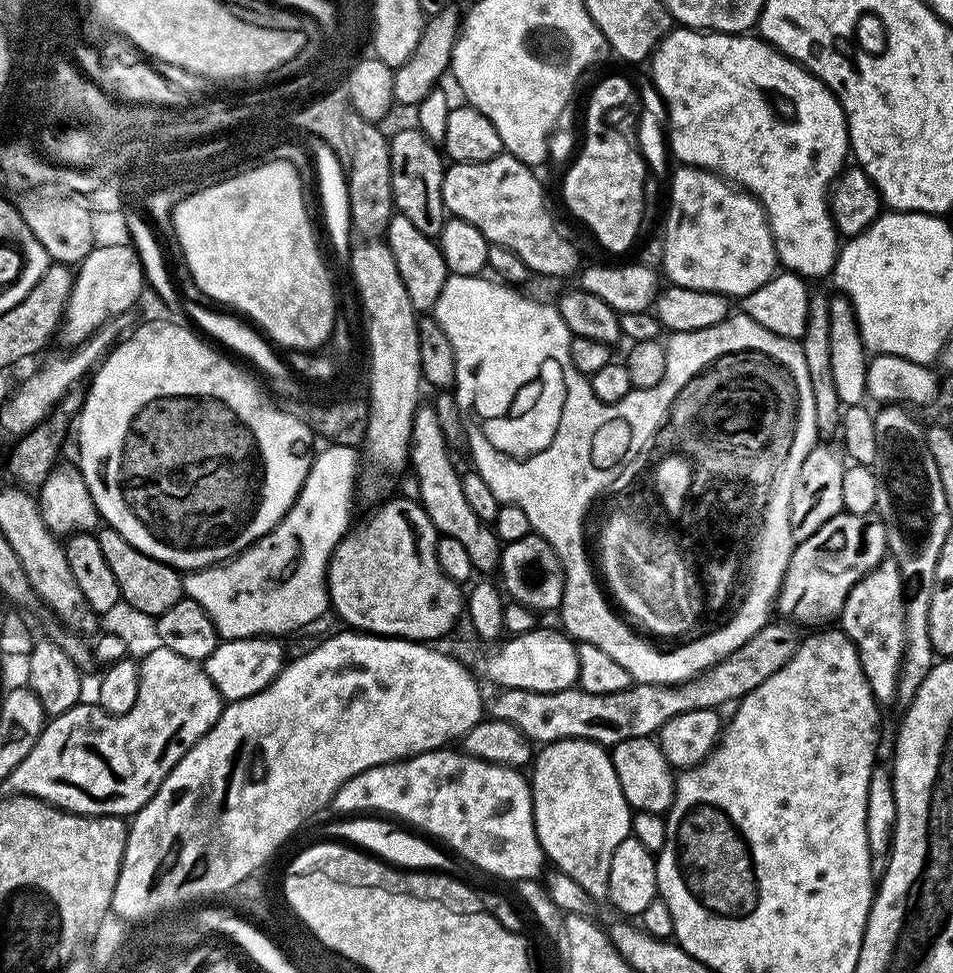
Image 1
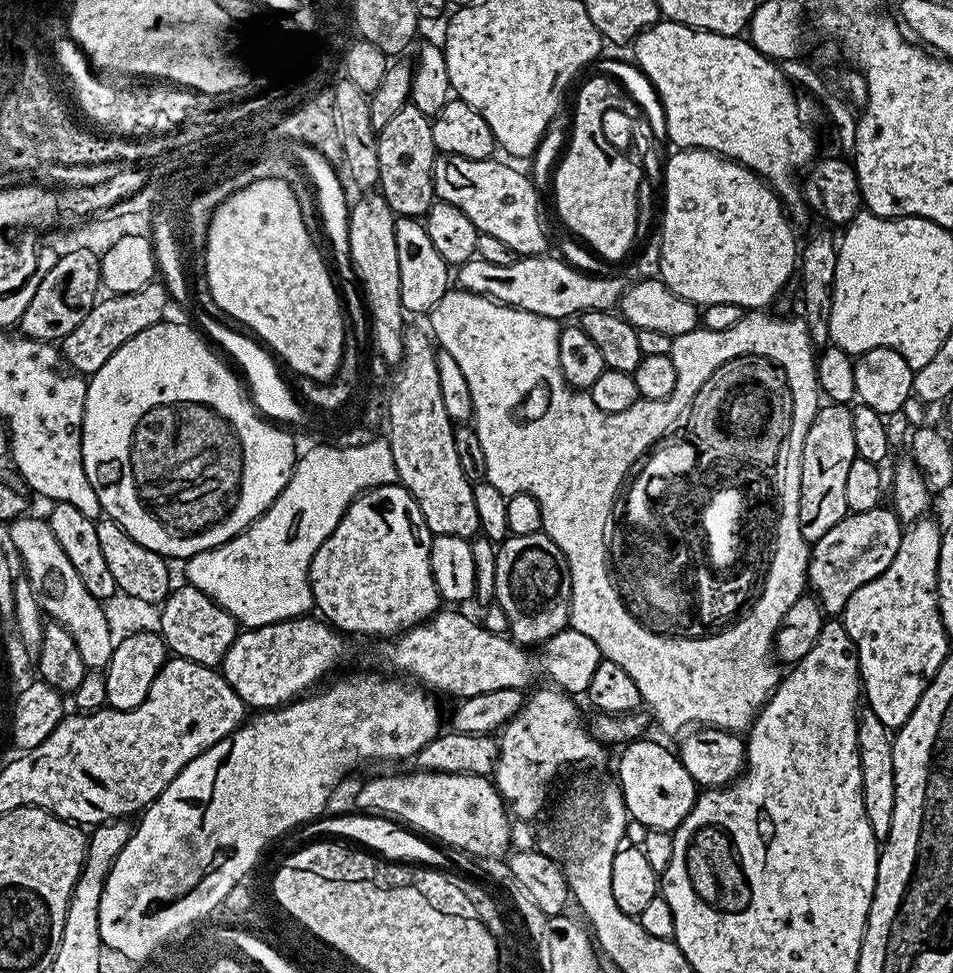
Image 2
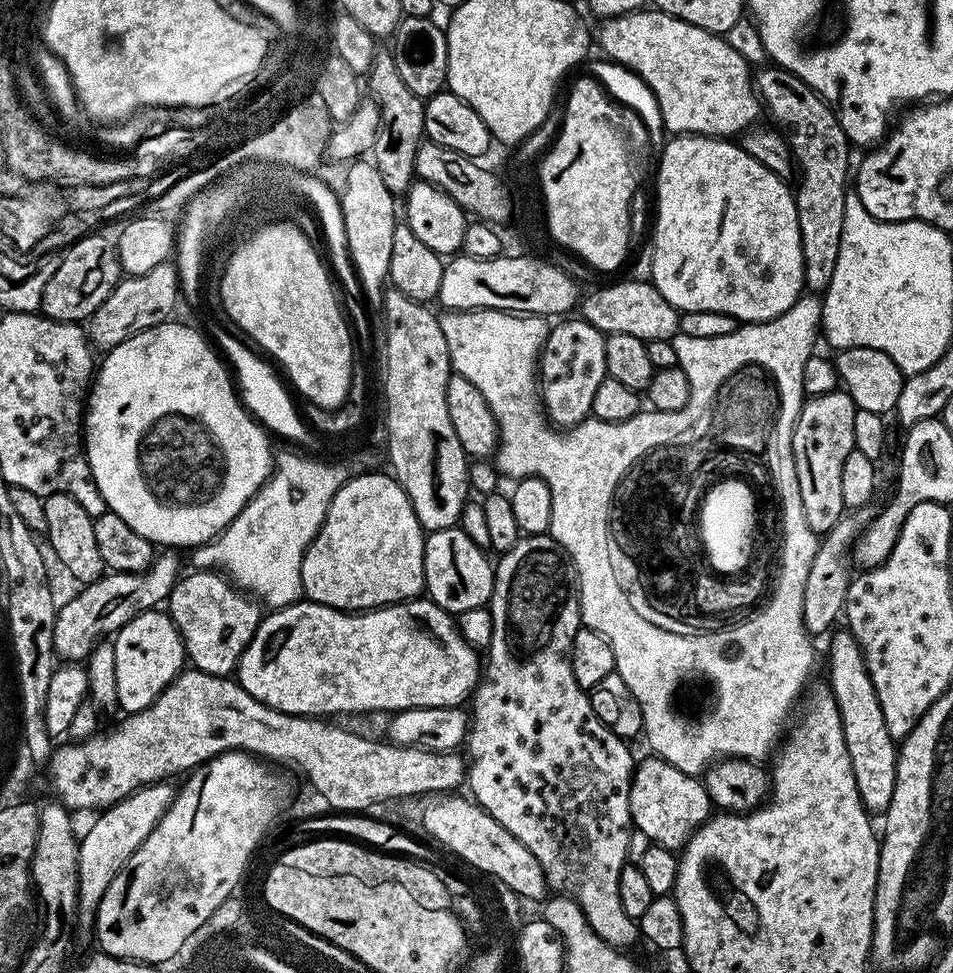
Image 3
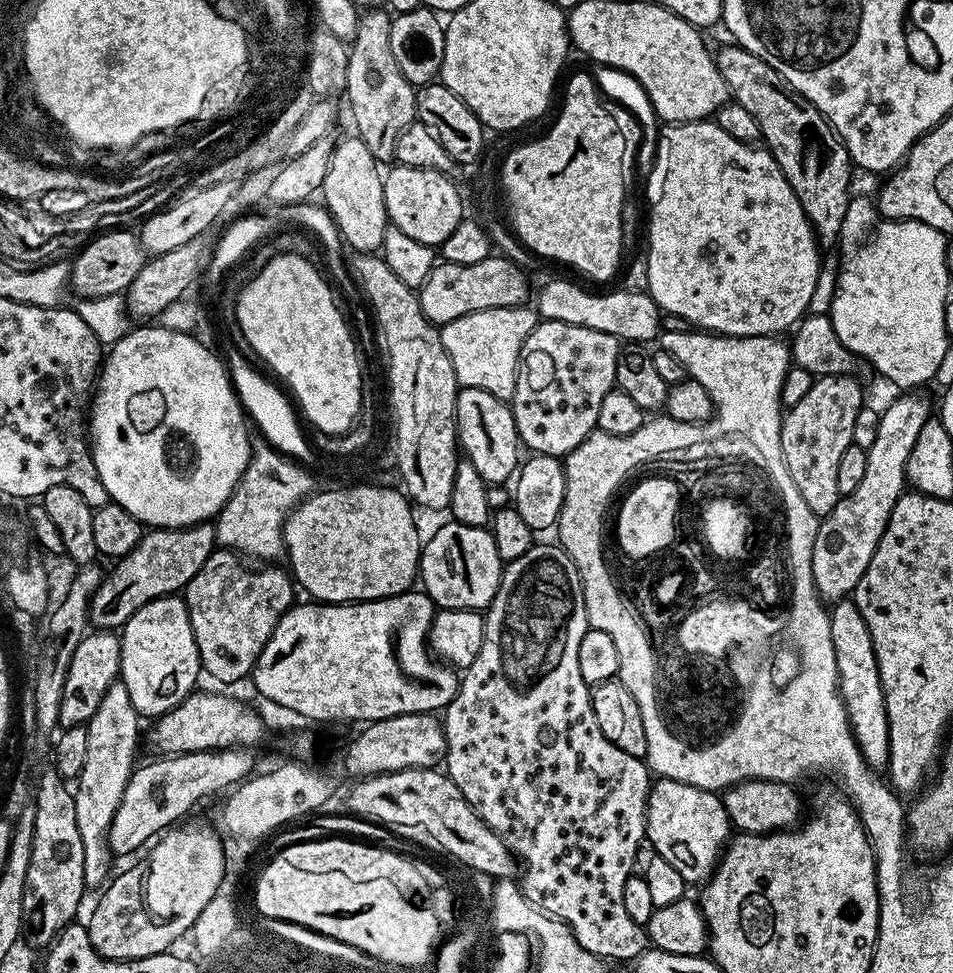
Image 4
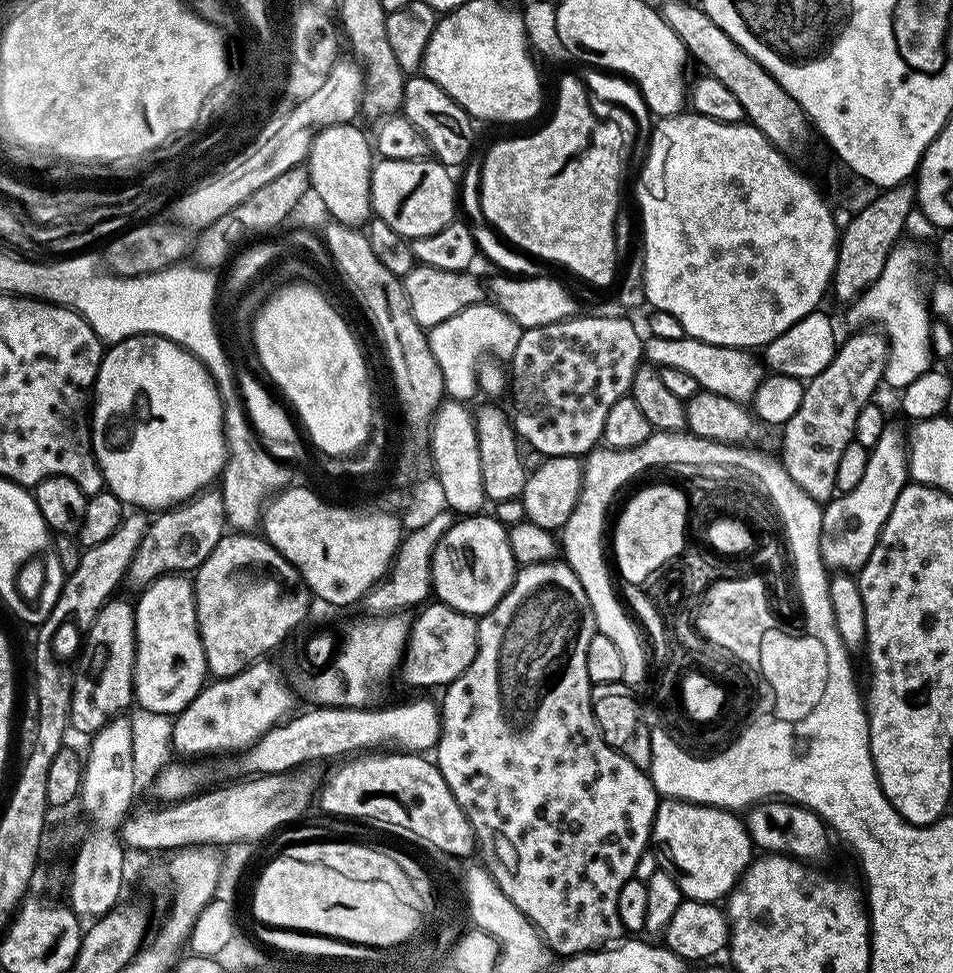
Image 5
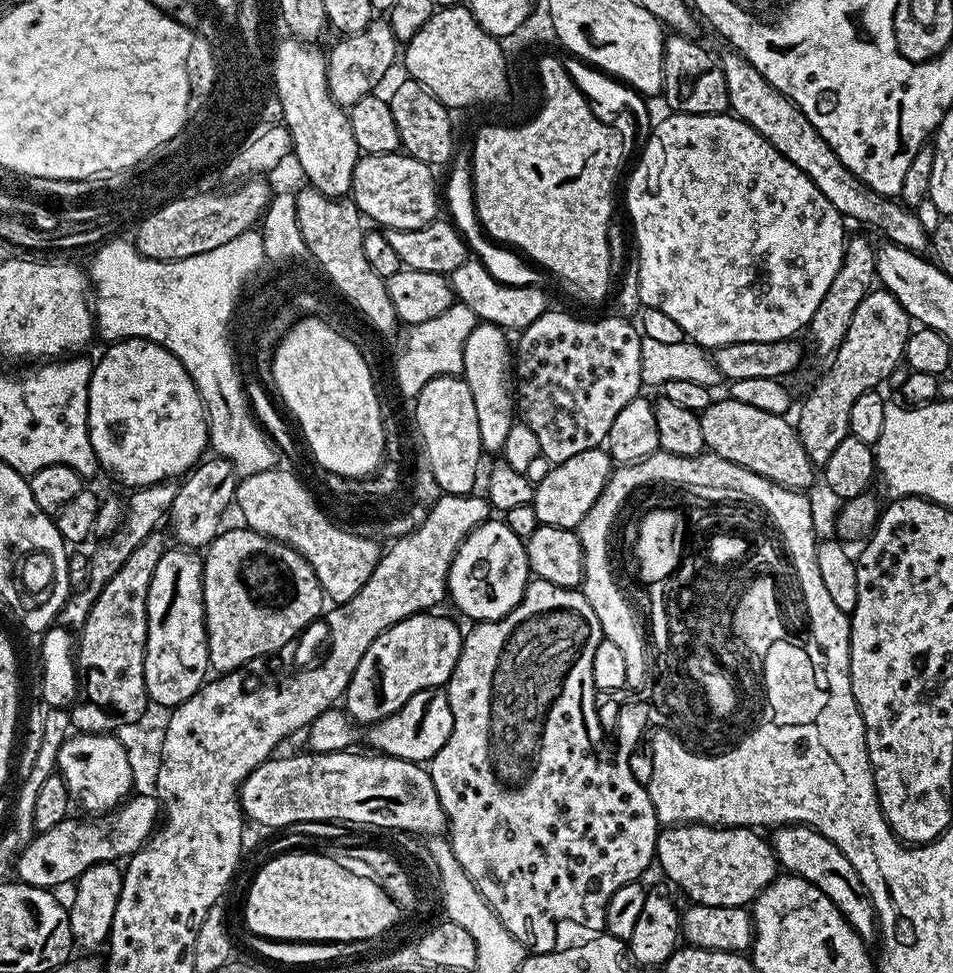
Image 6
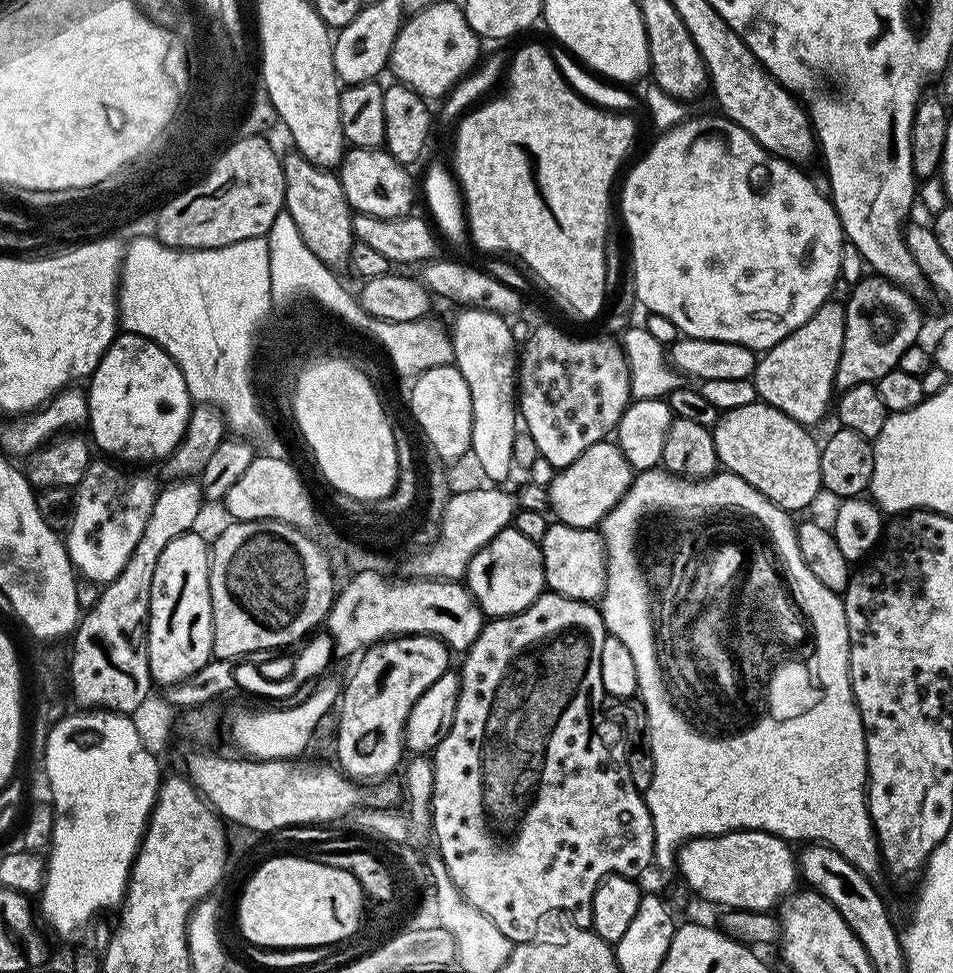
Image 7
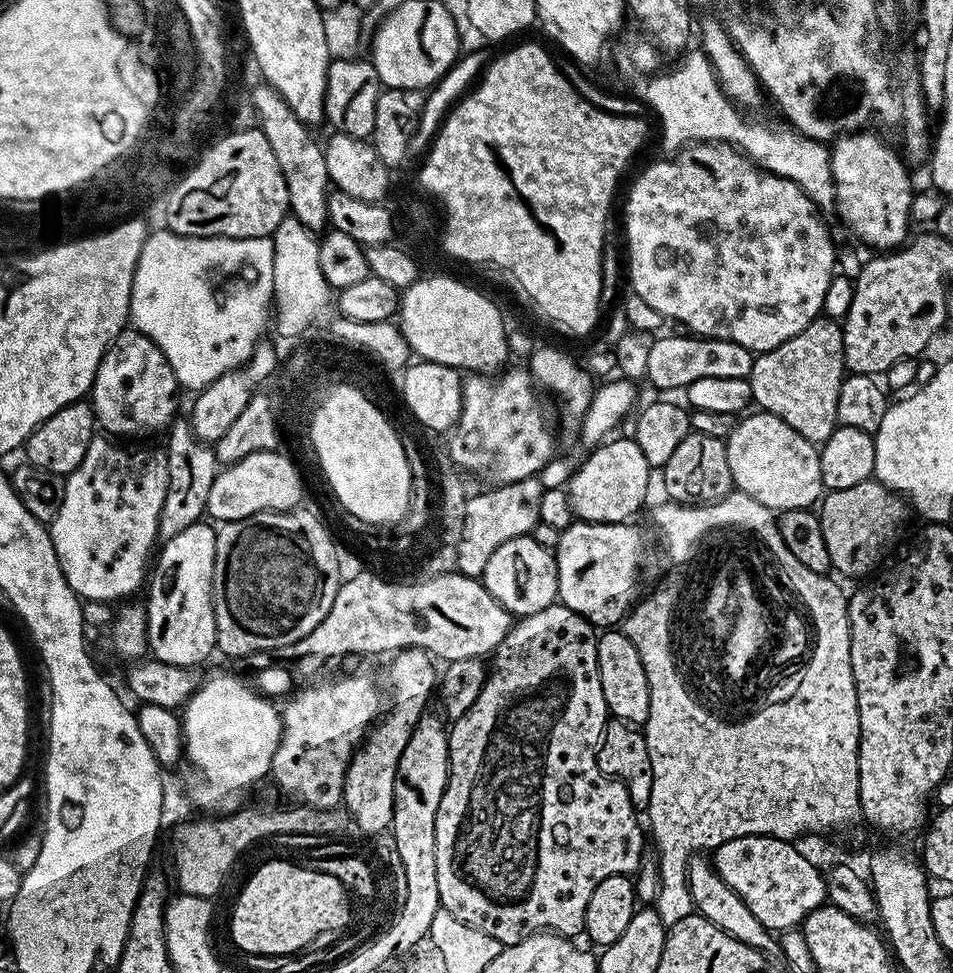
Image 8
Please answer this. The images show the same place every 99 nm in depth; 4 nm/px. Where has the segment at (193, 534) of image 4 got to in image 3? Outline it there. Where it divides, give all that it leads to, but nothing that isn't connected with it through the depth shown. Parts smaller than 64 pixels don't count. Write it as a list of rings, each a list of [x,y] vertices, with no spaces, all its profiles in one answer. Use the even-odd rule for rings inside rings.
[[[164,554],[157,555],[153,559],[152,565],[145,572],[114,572],[109,571],[103,576],[99,576],[92,584],[83,585],[79,589],[72,602],[66,604],[61,609],[56,610],[56,621],[54,622],[54,650],[57,657],[64,662],[84,662],[88,655],[92,653],[97,643],[105,638],[111,637],[119,632],[120,627],[128,620],[132,620],[138,614],[159,609],[167,601],[168,595],[172,593],[172,587],[182,575],[180,569],[179,555]]]

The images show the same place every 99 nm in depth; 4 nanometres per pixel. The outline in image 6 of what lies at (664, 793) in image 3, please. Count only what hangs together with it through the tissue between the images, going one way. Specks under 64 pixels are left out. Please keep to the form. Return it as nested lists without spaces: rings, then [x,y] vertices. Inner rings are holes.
[[[674,824],[657,835],[654,860],[668,875],[667,883],[677,884],[691,903],[743,908],[778,875],[771,843],[756,832],[739,826]]]

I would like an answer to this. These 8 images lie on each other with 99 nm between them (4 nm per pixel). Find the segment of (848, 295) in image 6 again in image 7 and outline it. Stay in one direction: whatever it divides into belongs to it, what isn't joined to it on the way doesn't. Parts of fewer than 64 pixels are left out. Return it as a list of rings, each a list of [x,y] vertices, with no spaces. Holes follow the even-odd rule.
[[[832,298],[825,299],[824,304],[818,306],[818,310],[814,310],[814,314],[810,314],[810,318],[806,318],[802,326],[798,326],[798,330],[782,338],[782,342],[767,349],[757,359],[756,369],[753,370],[750,377],[753,386],[756,387],[757,397],[763,403],[774,406],[774,410],[782,410],[782,414],[794,418],[794,422],[805,426],[813,426],[812,424],[818,423],[827,412],[829,415],[834,404],[834,393],[837,391],[836,371],[838,362],[842,358],[842,342],[845,338],[846,310],[844,304]]]

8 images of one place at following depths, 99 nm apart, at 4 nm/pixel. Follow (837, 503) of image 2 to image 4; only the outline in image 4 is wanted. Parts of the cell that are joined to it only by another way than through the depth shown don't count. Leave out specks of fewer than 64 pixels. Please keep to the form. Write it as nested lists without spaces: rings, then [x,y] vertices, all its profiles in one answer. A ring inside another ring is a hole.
[[[855,375],[813,379],[810,391],[783,413],[780,422],[780,445],[790,478],[794,478],[798,494],[802,494],[806,506],[810,506],[818,518],[830,514],[841,497],[838,466],[844,451],[853,444],[854,418],[858,418],[858,410],[866,404],[856,379]]]

